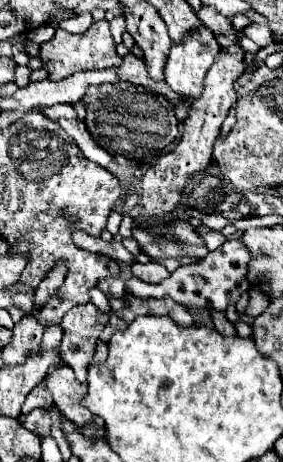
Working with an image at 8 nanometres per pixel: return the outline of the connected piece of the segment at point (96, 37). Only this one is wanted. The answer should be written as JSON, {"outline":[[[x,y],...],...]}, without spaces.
{"outline":[[[106,20],[94,22],[84,34],[70,34],[64,30],[56,30],[56,36],[40,44],[38,58],[42,60],[42,68],[48,72],[48,80],[64,80],[68,72],[84,72],[84,70],[104,70],[116,66],[116,44],[110,34],[110,26]]]}

